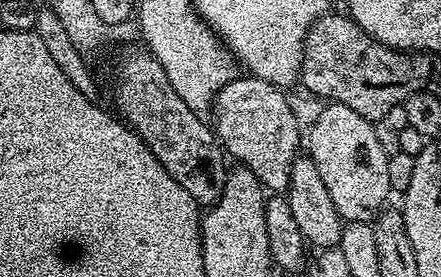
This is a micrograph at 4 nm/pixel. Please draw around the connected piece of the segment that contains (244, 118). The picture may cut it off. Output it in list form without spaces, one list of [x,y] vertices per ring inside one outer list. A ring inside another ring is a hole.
[[[246,74],[242,77],[233,78],[229,84],[219,89],[211,104],[211,115],[217,118],[215,134],[223,148],[224,154],[231,160],[236,161],[240,166],[251,169],[255,177],[261,182],[262,188],[269,193],[285,193],[289,189],[289,179],[293,175],[293,162],[297,160],[299,148],[303,143],[303,127],[297,124],[297,115],[289,104],[289,99],[282,88],[274,83],[268,83],[257,79],[253,75]]]

